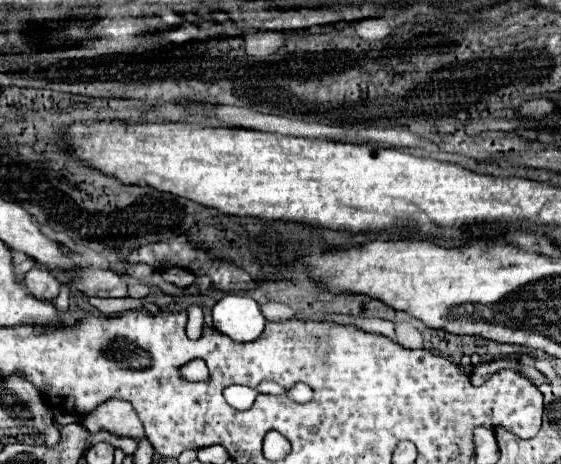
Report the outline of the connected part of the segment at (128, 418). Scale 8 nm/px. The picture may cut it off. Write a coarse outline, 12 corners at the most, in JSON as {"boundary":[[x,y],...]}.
{"boundary":[[111,398],[79,414],[89,432],[145,438],[129,402]]}

